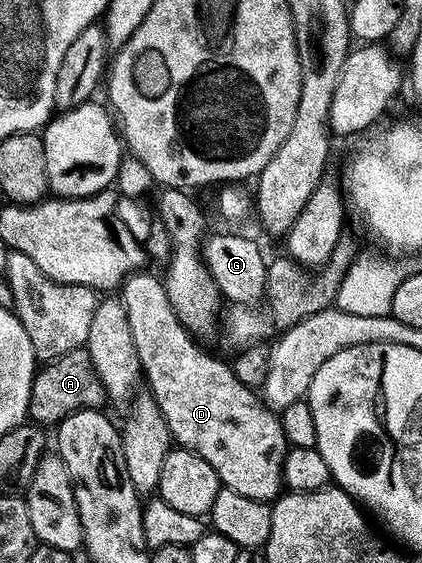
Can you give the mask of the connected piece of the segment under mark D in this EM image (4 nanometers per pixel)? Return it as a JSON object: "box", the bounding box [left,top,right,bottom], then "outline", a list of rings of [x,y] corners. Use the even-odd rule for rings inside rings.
{"box":[121,272,289,503],"outline":[[[148,272],[128,274],[121,283],[121,301],[127,309],[129,332],[133,332],[133,344],[139,357],[142,377],[147,378],[149,394],[155,399],[160,415],[168,425],[172,439],[182,449],[191,450],[201,460],[205,460],[219,477],[220,483],[241,496],[255,498],[259,502],[270,503],[279,497],[283,486],[283,457],[289,445],[283,434],[280,419],[268,407],[261,404],[256,391],[243,386],[234,369],[211,354],[202,354],[187,327],[179,323],[179,317],[169,304],[166,285]]]}

